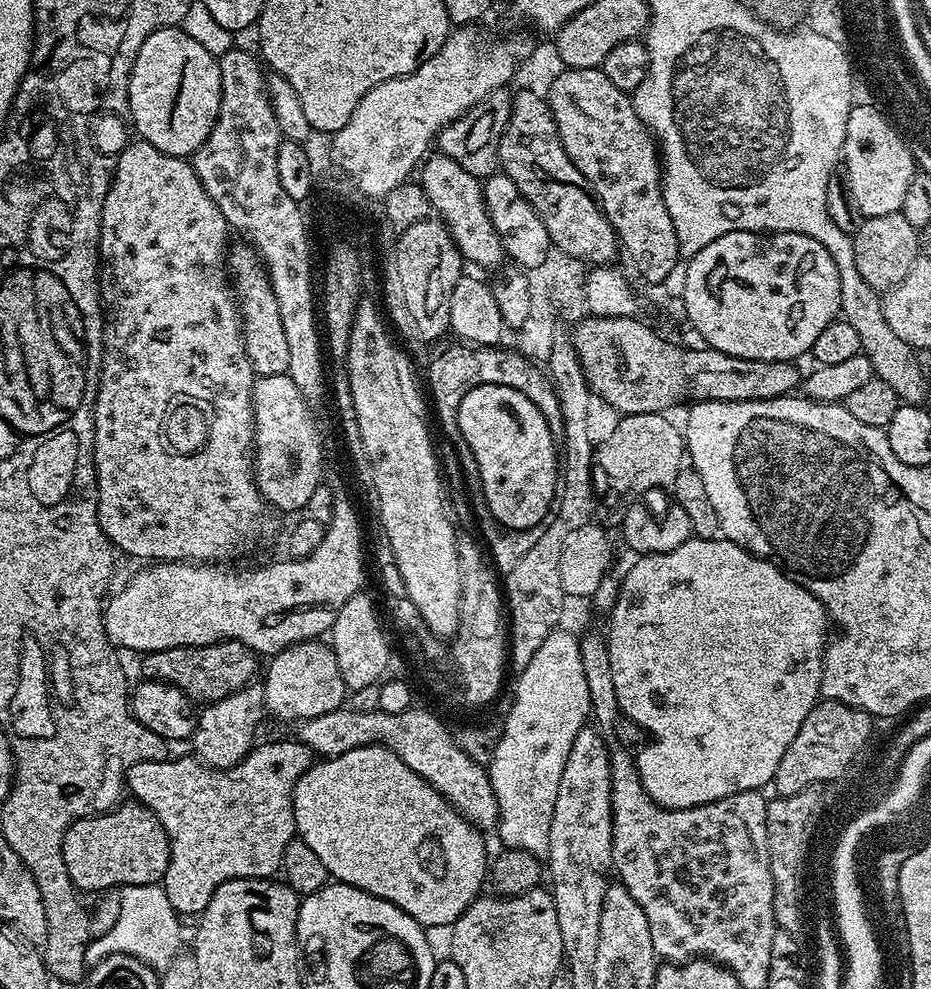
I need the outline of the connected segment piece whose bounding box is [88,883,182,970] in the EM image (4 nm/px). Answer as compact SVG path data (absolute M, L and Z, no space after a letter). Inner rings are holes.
M159 883L142 886L130 886L119 889L118 903L122 905L122 912L114 912L120 919L118 926L114 926L112 934L98 942L93 939L88 946L89 957L93 961L101 960L108 956L108 950L114 950L114 954L124 952L127 956L138 958L151 968L163 970L172 962L172 957L177 955L180 944L181 917L170 906L170 898L166 890Z

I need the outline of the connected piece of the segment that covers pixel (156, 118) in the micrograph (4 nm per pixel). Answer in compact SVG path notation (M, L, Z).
M180 26L159 28L142 42L128 83L128 110L135 135L171 156L191 157L206 142L220 109L220 62L201 43L194 41Z

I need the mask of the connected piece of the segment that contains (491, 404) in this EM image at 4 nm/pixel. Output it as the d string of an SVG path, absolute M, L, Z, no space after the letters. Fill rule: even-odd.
M478 386L470 389L458 406L458 430L462 430L462 438L478 462L493 518L508 530L543 525L558 496L558 444L546 418L542 418L542 410L516 388Z

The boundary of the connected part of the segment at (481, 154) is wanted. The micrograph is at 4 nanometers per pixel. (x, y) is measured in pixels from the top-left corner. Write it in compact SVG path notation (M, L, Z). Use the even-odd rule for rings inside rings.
M507 87L491 91L486 98L475 103L466 114L460 115L441 129L436 137L437 149L444 155L454 158L467 173L475 176L476 179L484 180L493 175L498 168L497 148L500 145L501 135L505 132L506 122L510 118L512 97Z

